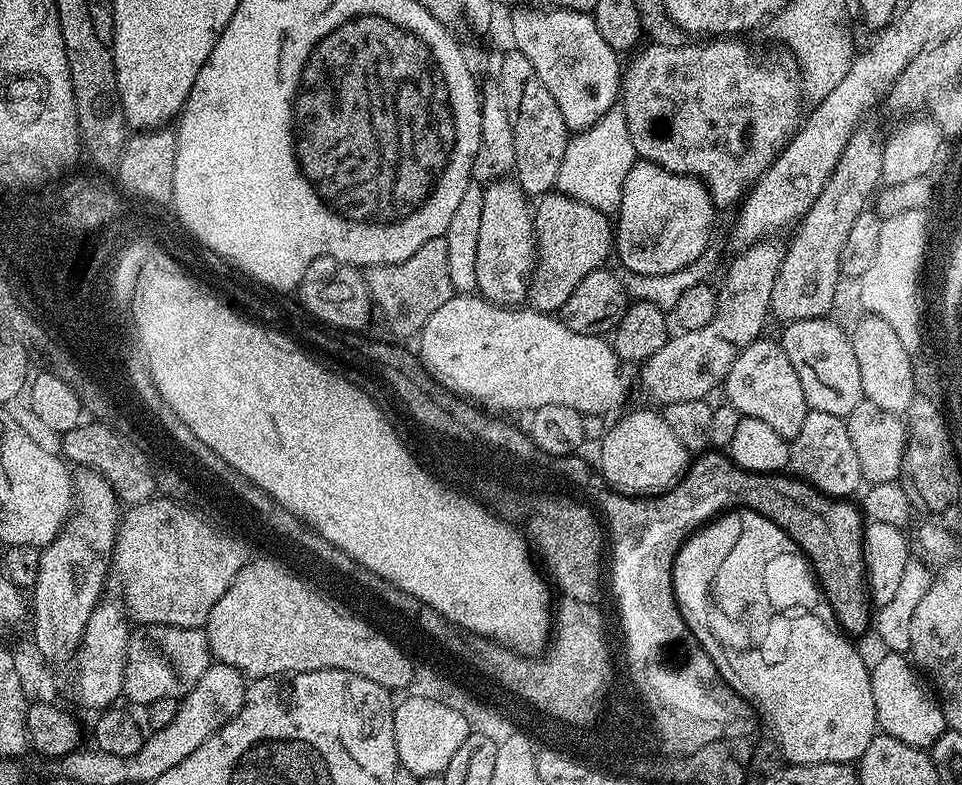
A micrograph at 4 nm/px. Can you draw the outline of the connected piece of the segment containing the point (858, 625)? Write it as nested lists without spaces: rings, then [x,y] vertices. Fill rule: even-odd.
[[[716,450],[697,455],[689,463],[687,472],[679,482],[660,496],[626,496],[607,486],[599,487],[593,490],[592,496],[604,511],[602,516],[606,521],[610,554],[612,550],[612,592],[616,595],[616,608],[620,611],[618,624],[620,628],[628,624],[628,633],[622,636],[622,640],[632,640],[632,660],[636,660],[636,668],[640,668],[640,672],[644,672],[644,680],[648,680],[648,684],[659,690],[670,703],[676,704],[676,708],[684,708],[684,712],[692,712],[693,716],[704,716],[704,720],[716,720],[724,724],[742,722],[744,717],[743,701],[732,696],[732,687],[721,678],[706,650],[695,640],[688,623],[684,621],[680,607],[676,605],[672,585],[672,563],[676,551],[686,539],[686,534],[695,532],[705,522],[711,521],[725,510],[749,508],[782,526],[782,530],[790,534],[790,538],[804,551],[812,564],[816,579],[824,589],[824,597],[830,602],[836,620],[845,633],[849,637],[857,638],[856,636],[873,627],[874,612],[870,607],[868,582],[864,574],[865,521],[855,503],[844,498],[826,496],[792,474],[748,472]]]

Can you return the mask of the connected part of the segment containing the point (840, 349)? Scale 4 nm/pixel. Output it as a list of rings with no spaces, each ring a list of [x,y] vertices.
[[[822,316],[784,324],[782,330],[784,333],[779,333],[779,342],[794,365],[809,409],[841,418],[848,417],[854,406],[864,399],[862,373],[858,370],[858,358],[854,358],[851,335],[843,332],[832,318]]]

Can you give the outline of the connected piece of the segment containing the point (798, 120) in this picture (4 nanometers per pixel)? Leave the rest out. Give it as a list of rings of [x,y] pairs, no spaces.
[[[716,38],[716,39],[713,39],[711,42],[705,43],[705,44],[708,44],[705,46],[705,48],[703,48],[703,46],[700,45],[700,44],[703,44],[700,42],[688,42],[692,44],[687,44],[687,42],[681,42],[676,45],[660,45],[653,42],[649,43],[648,44],[649,48],[641,47],[639,51],[637,51],[635,55],[631,57],[631,59],[633,58],[633,60],[630,61],[629,64],[627,62],[626,67],[623,69],[622,79],[620,81],[620,93],[619,93],[618,100],[625,112],[626,123],[630,128],[630,139],[634,144],[634,150],[636,151],[637,157],[639,157],[640,160],[649,160],[649,162],[651,162],[652,164],[657,164],[658,166],[662,166],[668,172],[677,172],[679,176],[695,176],[699,178],[703,182],[703,184],[705,184],[705,186],[708,187],[708,193],[712,195],[713,205],[715,205],[715,207],[720,210],[723,210],[723,208],[732,208],[732,207],[733,207],[732,209],[735,209],[737,205],[739,205],[741,201],[743,201],[744,197],[748,195],[752,185],[755,184],[756,179],[758,179],[758,177],[760,177],[760,175],[763,172],[765,172],[766,169],[770,167],[771,164],[773,164],[773,162],[776,161],[777,156],[779,156],[781,150],[784,149],[785,144],[787,144],[788,141],[791,140],[792,135],[794,135],[797,128],[799,128],[802,123],[802,112],[800,116],[800,98],[802,100],[802,83],[801,83],[801,68],[799,66],[799,62],[790,53],[790,51],[781,50],[779,47],[776,47],[776,46],[772,46],[774,48],[770,49],[769,52],[765,54],[764,60],[763,60],[763,58],[760,57],[759,54],[756,53],[755,50],[752,49],[750,45],[743,44],[743,42],[740,40],[743,40],[743,39]]]

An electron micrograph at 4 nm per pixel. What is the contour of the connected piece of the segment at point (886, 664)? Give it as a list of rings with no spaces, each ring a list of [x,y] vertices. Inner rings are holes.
[[[885,651],[883,655],[884,657],[876,665],[873,663],[870,668],[879,731],[915,748],[931,749],[932,743],[946,731],[944,712],[934,699],[933,693],[924,689],[925,681],[921,673],[910,663],[907,655],[891,651]]]

